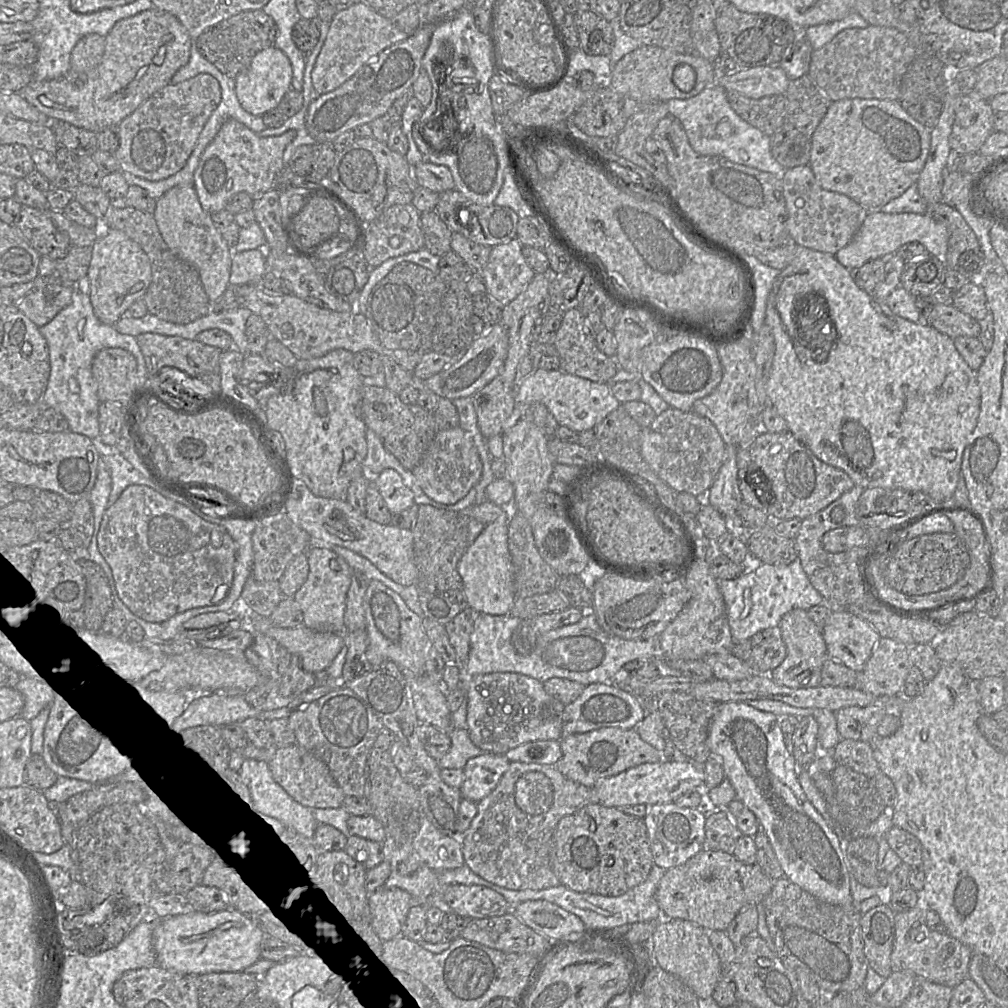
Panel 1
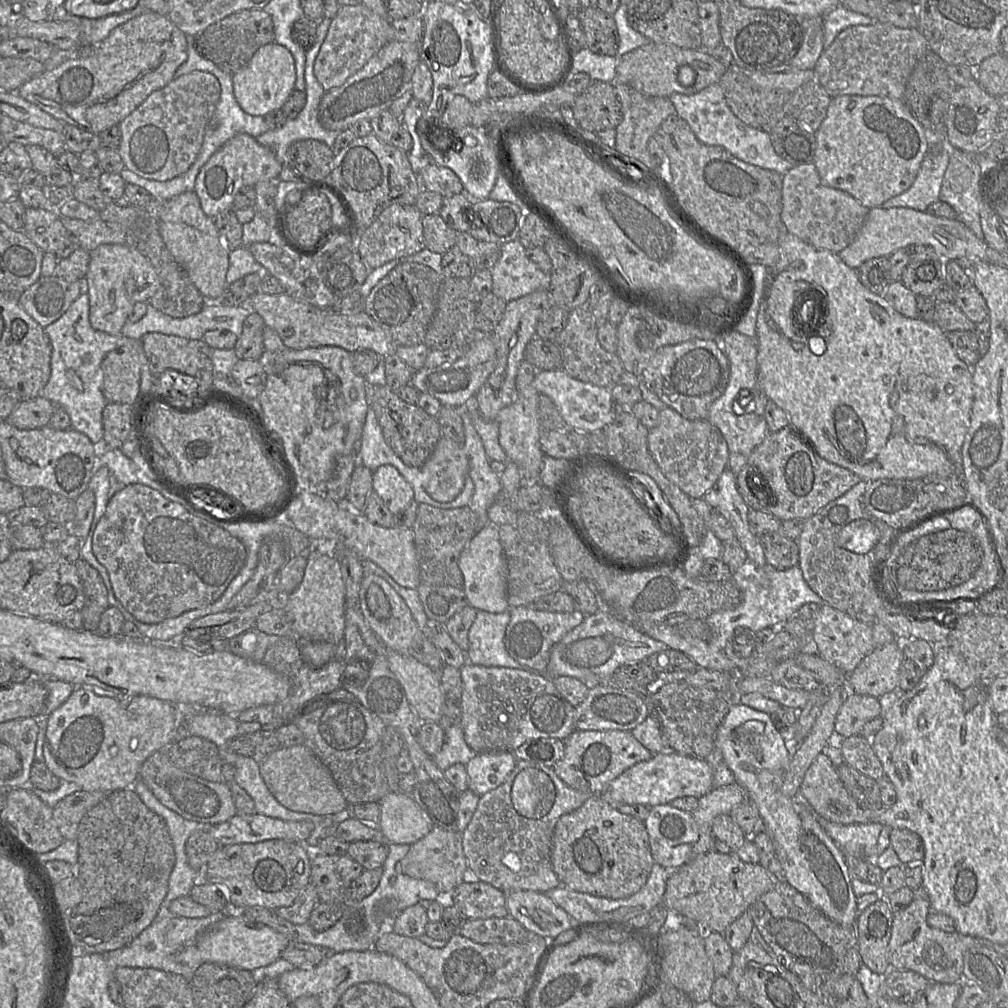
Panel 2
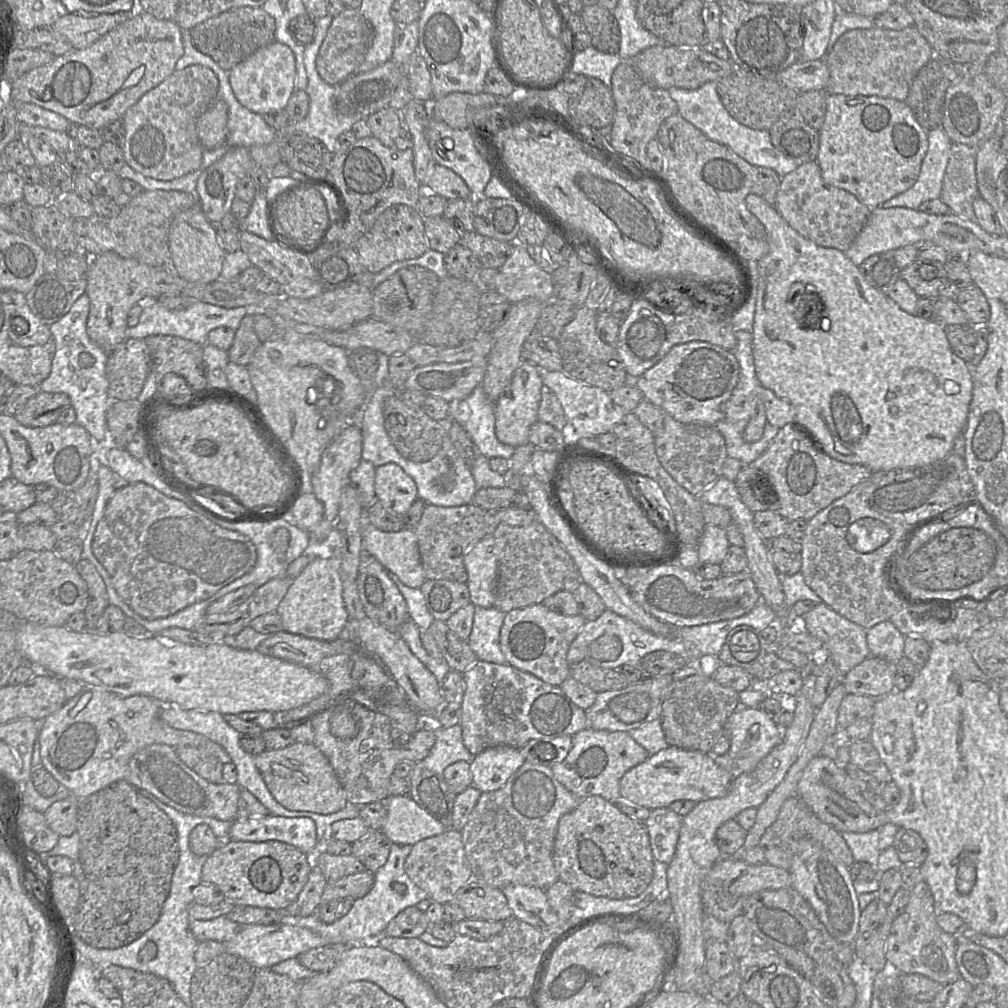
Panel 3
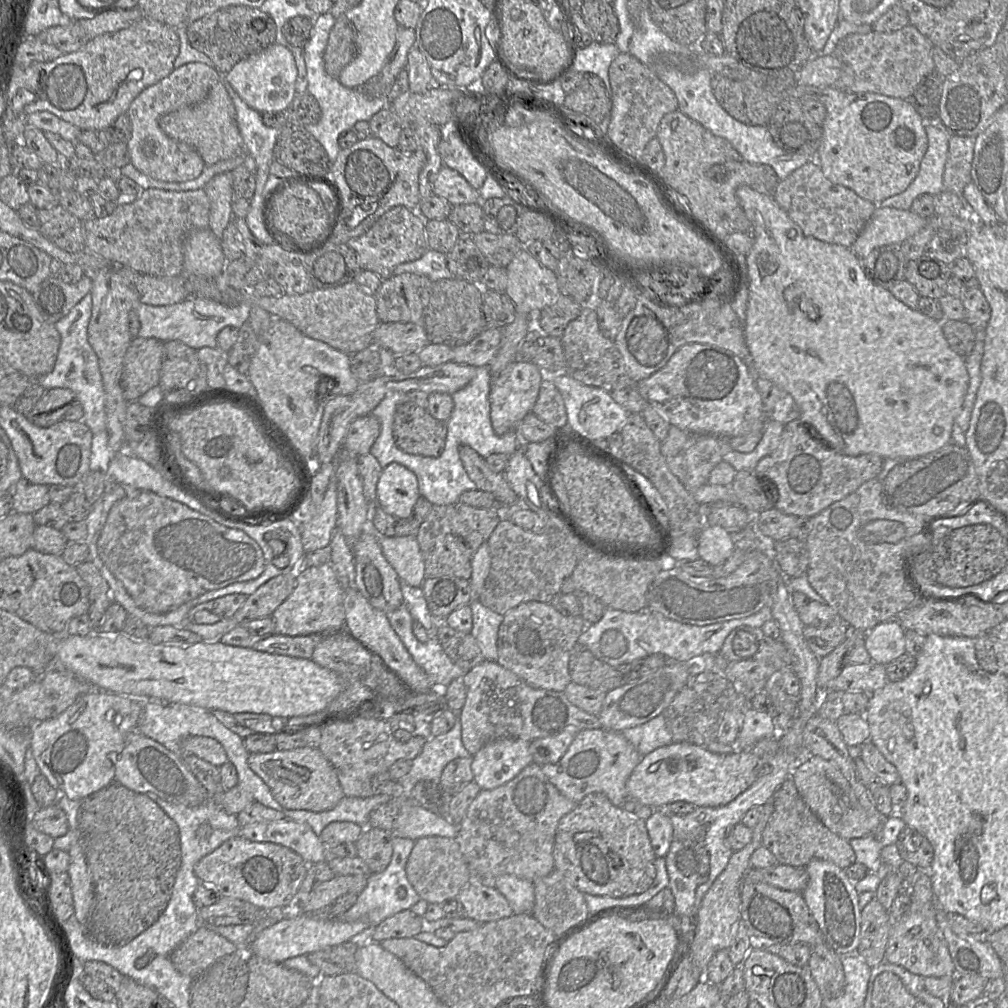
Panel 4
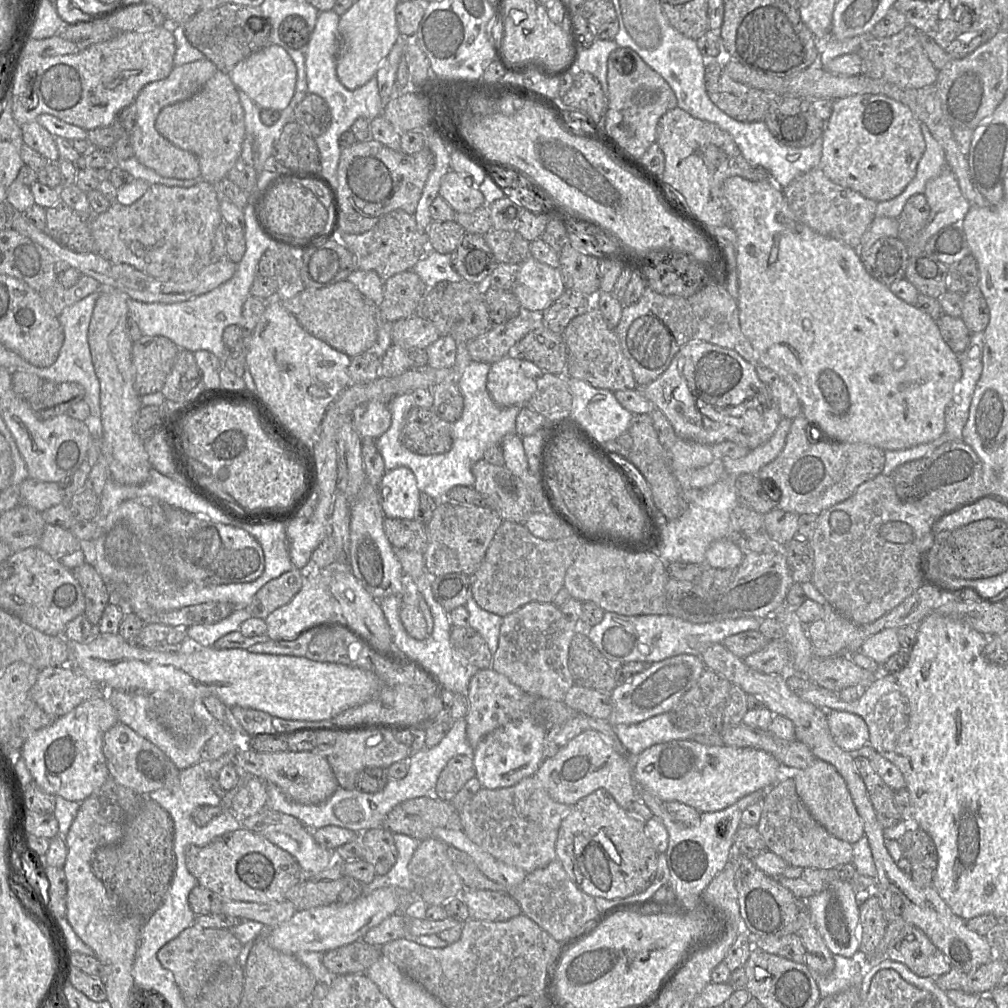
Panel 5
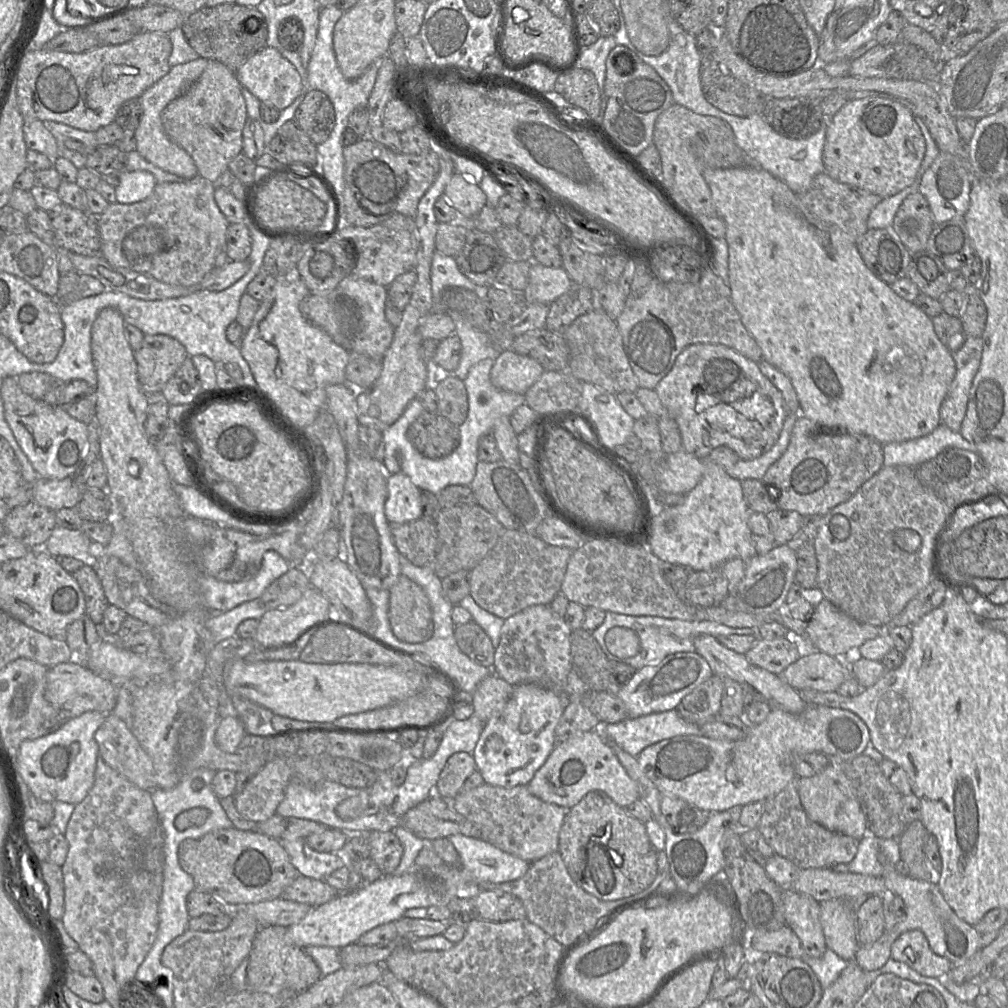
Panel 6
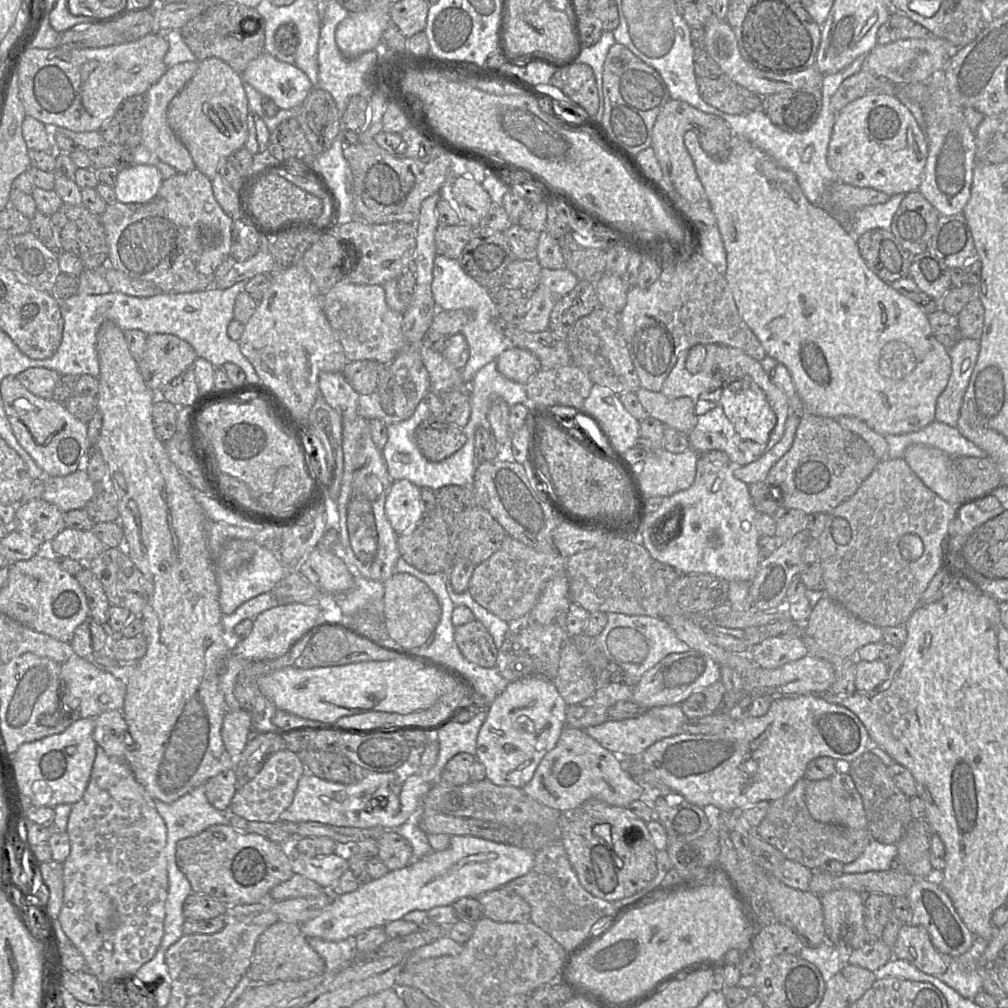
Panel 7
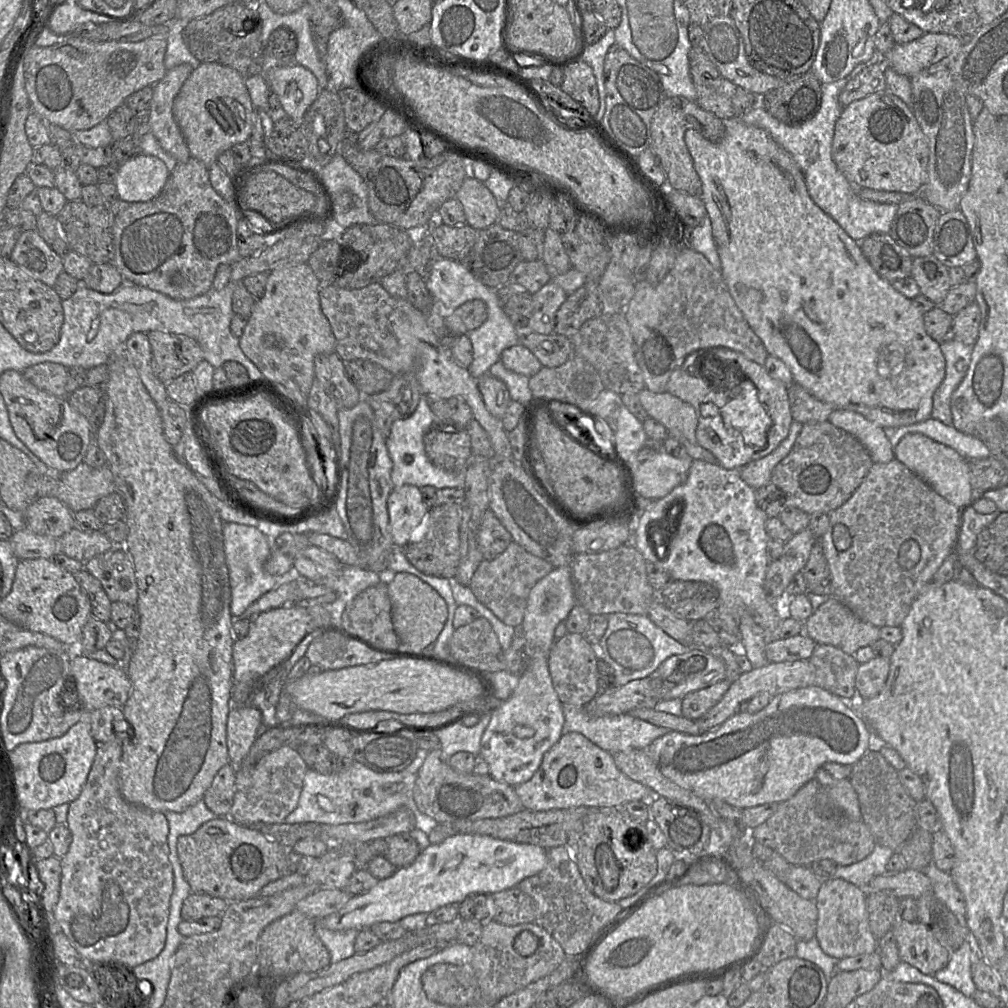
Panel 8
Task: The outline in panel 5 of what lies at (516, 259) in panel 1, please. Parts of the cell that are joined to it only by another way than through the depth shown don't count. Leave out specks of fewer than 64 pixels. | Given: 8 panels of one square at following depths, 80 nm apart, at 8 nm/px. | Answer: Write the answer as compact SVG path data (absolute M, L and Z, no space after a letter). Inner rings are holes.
M529 256L519 263L517 278L511 292L517 297L523 311L543 312L565 291L560 270L552 268Z

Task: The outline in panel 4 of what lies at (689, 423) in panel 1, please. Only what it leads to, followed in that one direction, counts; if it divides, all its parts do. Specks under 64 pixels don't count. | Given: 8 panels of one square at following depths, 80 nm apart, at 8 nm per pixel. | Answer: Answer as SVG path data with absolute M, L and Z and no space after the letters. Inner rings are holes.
M671 425L667 437L661 442L661 453L670 471L689 492L693 492L707 484L711 471L722 461L721 438L710 434L691 433Z

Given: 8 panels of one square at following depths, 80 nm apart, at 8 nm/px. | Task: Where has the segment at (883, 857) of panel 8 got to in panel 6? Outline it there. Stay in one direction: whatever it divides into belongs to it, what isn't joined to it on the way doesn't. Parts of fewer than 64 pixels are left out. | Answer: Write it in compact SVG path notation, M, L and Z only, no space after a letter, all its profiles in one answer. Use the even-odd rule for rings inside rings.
M867 832L858 843L858 850L854 859L848 863L849 872L882 876L881 854L894 866L900 860L898 839L878 838Z

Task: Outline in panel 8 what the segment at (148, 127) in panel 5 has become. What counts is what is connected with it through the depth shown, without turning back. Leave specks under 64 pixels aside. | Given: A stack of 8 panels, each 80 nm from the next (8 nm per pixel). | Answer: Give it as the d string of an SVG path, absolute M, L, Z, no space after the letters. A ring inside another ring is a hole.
M188 64L166 70L164 77L154 84L148 109L150 132L160 146L178 163L191 157L185 139L173 116L173 102L185 80L192 72Z

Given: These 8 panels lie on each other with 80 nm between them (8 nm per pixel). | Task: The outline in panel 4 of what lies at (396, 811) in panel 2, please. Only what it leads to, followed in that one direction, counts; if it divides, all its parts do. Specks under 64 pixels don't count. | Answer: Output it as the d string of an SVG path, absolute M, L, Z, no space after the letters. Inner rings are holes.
M412 800L401 807L392 827L392 836L409 838L414 841L422 837L440 836L456 838L459 826L447 817L434 814Z

